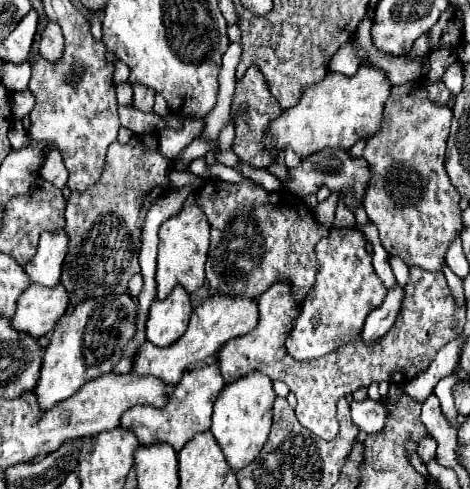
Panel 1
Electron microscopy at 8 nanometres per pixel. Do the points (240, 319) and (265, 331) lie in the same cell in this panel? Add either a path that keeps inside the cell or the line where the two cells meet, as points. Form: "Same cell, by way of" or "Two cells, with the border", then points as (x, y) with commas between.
Two cells, with the border (215, 355), (226, 342), (244, 336), (244, 334), (249, 334), (256, 328), (259, 322), (258, 299)

